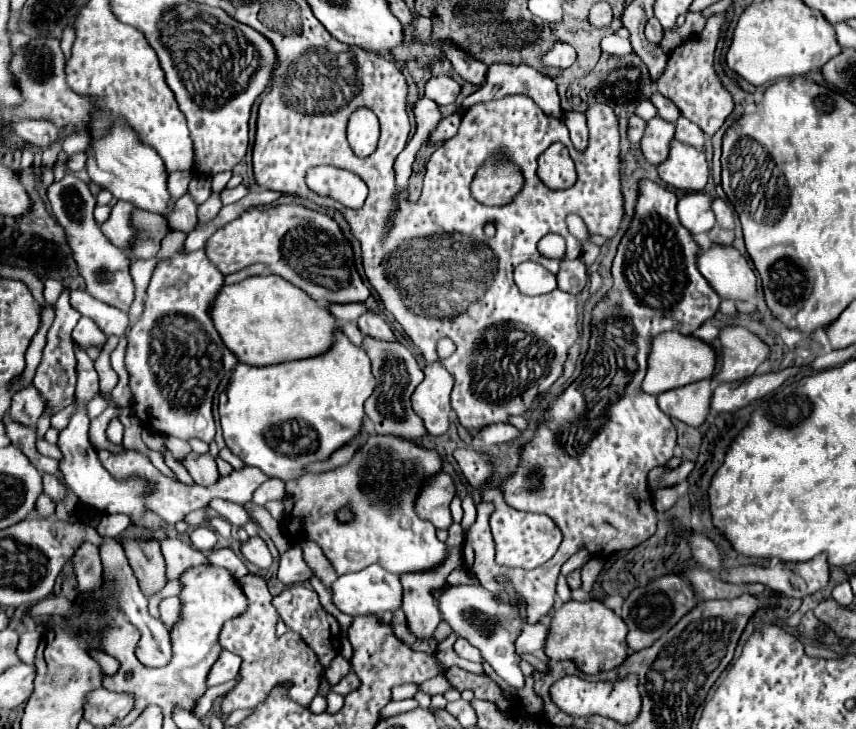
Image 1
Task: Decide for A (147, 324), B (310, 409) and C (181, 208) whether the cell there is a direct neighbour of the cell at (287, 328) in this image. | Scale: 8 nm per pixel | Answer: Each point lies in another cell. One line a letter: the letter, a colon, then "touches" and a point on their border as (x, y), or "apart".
A: touches (216, 327)
B: touches (294, 359)
C: apart

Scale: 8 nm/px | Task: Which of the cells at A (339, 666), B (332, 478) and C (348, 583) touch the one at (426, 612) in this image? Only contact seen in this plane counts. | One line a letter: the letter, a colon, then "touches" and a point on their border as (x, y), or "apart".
A: apart
B: touches (431, 570)
C: touches (403, 591)

